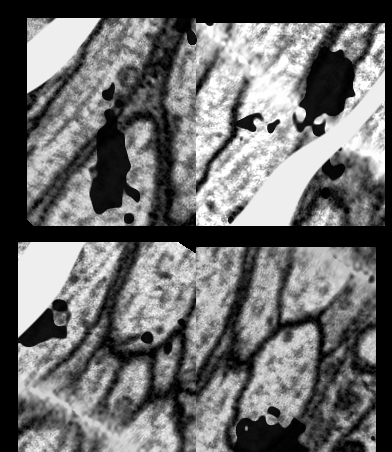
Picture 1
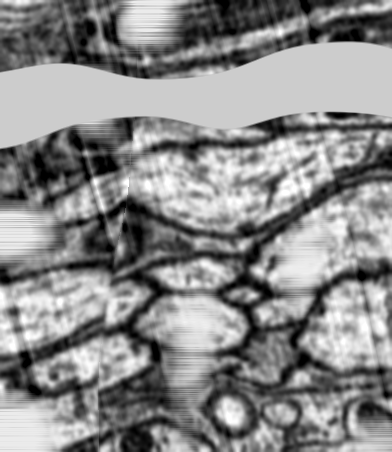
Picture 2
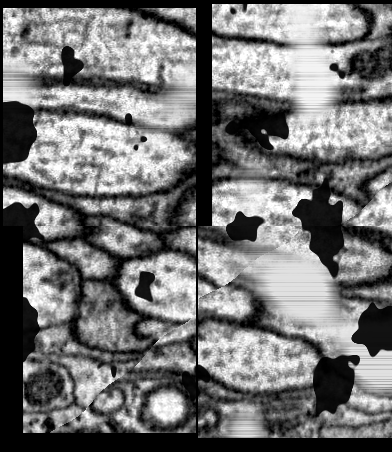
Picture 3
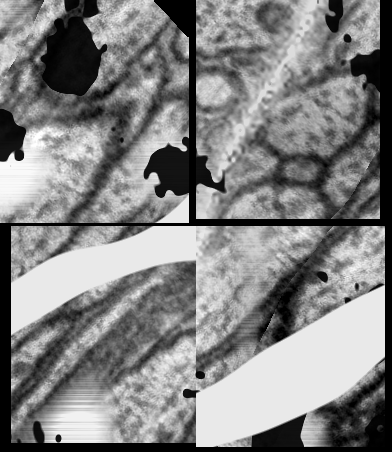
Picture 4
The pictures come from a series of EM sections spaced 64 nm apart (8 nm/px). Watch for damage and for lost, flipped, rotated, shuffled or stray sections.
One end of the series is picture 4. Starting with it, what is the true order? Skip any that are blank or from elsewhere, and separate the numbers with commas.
4, 2, 3, 1

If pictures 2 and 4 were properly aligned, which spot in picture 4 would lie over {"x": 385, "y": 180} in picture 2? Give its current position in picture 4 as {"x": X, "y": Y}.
{"x": 235, "y": 335}

